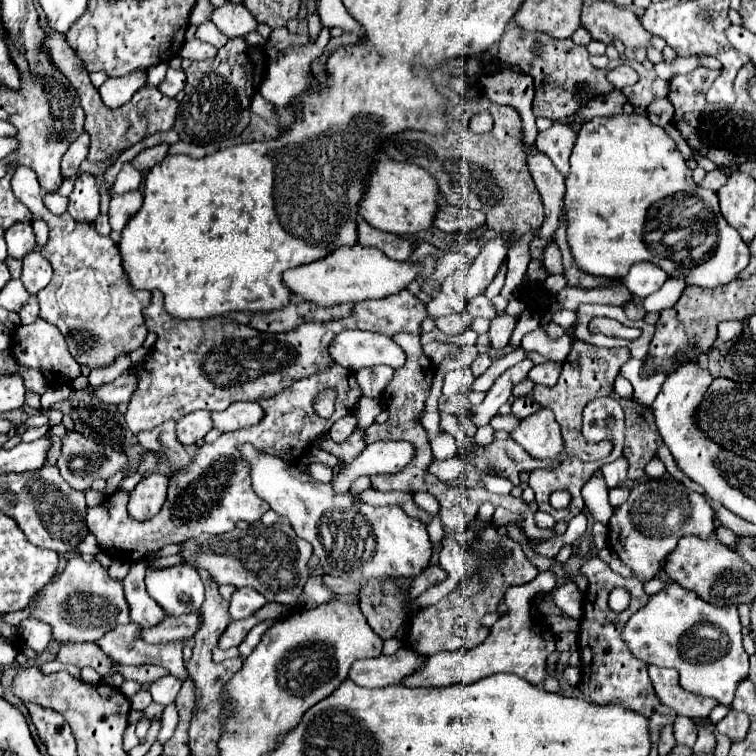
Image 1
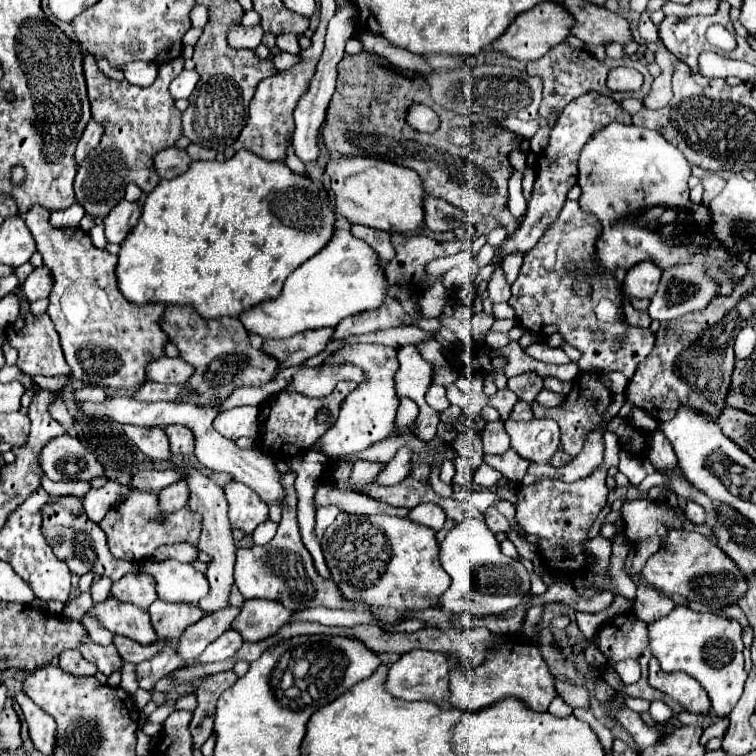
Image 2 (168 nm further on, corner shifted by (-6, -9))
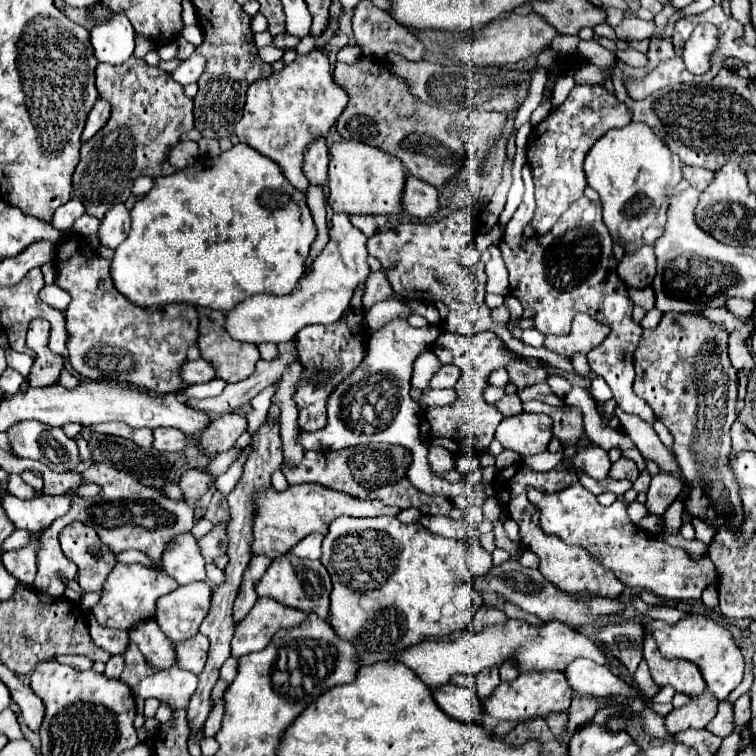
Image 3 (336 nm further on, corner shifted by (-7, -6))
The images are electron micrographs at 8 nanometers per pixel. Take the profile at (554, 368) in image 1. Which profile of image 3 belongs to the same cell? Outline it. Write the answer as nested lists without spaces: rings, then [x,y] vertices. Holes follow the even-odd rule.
[[[548,376],[548,384],[550,384],[552,392],[560,398],[566,398],[568,392],[572,390],[572,384],[568,380],[564,380],[562,376]]]

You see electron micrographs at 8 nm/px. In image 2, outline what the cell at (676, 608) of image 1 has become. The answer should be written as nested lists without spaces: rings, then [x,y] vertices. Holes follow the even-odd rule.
[[[677,605],[669,615],[649,623],[649,649],[663,671],[683,671],[697,679],[709,693],[711,707],[717,717],[727,717],[737,705],[747,671],[743,669],[741,625],[735,619],[715,613],[697,613]]]

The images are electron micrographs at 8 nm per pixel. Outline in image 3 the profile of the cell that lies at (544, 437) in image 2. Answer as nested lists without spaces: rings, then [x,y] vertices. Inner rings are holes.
[[[520,412],[504,418],[496,428],[496,440],[522,456],[546,452],[552,438],[552,418],[546,414]]]

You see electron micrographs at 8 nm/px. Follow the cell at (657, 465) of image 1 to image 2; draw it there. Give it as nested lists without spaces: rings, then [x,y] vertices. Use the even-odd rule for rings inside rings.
[[[621,451],[619,471],[623,471],[633,485],[639,485],[647,475],[655,473],[655,467],[651,465],[651,461],[635,461],[635,457],[627,457],[627,453]]]

